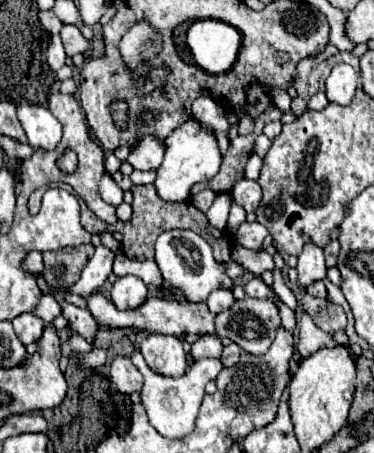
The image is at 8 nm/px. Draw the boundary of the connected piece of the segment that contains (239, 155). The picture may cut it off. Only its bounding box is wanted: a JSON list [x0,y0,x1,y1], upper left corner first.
[191,133,257,195]

